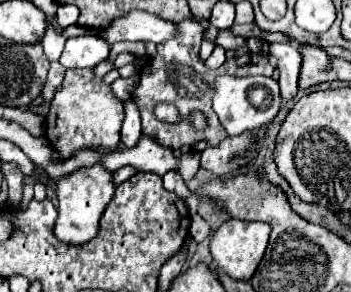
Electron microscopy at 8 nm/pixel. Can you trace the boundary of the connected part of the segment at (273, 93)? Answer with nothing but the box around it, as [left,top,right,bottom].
[213,74,281,136]

